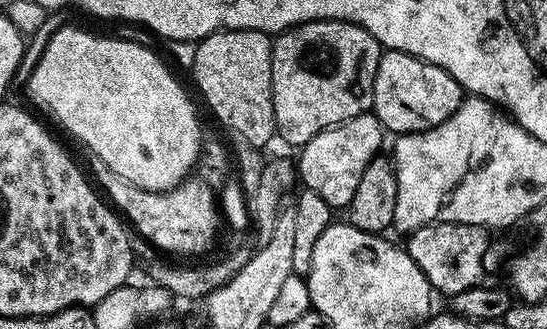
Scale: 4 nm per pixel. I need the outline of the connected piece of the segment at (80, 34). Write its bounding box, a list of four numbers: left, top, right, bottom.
[31,27,203,193]

